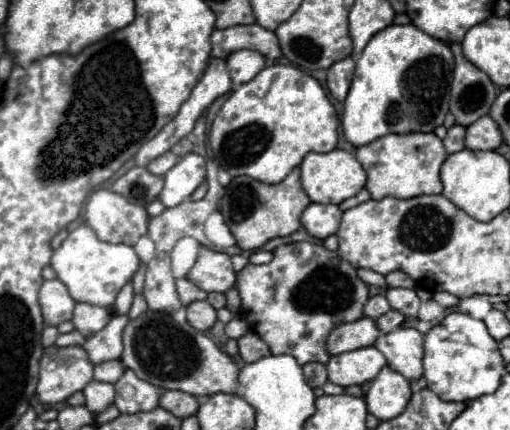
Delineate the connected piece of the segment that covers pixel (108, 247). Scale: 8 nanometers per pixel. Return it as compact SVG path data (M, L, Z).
M81 224L73 232L69 232L65 242L53 252L51 268L55 270L57 278L67 286L67 290L75 302L111 306L115 302L117 292L137 272L139 256L135 254L133 246L101 242L89 226Z

